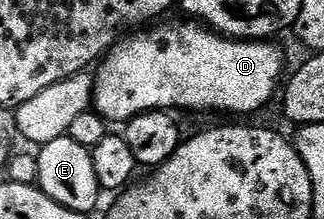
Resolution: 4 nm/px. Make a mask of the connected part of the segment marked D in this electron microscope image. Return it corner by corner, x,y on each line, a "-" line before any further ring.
194,20
182,21
176,26
152,25
147,28
152,30
144,34
128,33
120,37
98,63
99,75
96,73
93,78
93,106
108,123
123,124
147,110
171,112
174,106
179,110
220,110
223,114
249,114
261,109
274,94
276,97
284,74
283,54
274,46
274,41
229,38

